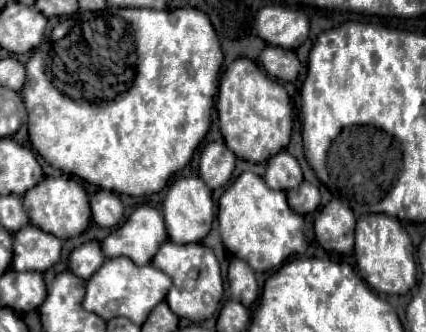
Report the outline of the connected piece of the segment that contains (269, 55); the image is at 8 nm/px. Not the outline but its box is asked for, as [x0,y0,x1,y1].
[259,47,301,81]

